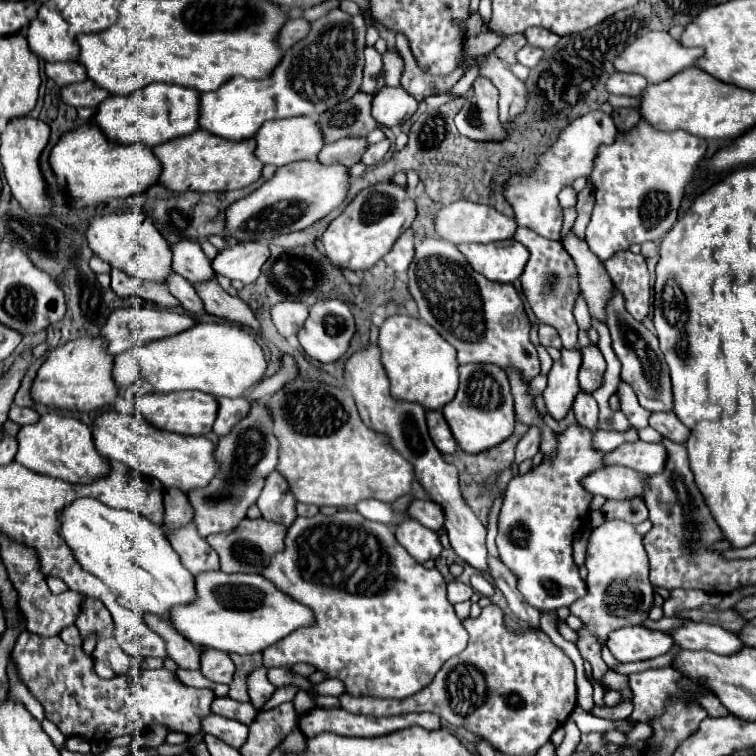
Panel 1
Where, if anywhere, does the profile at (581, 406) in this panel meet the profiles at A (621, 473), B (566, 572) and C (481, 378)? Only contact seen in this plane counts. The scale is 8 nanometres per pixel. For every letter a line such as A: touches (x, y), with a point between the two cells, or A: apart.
A: apart
B: touches (584, 427)
C: apart

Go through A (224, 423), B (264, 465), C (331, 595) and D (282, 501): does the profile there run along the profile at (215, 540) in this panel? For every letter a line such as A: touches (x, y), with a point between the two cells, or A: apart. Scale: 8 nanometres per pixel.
A: apart
B: touches (227, 531)
C: touches (276, 551)
D: touches (273, 521)

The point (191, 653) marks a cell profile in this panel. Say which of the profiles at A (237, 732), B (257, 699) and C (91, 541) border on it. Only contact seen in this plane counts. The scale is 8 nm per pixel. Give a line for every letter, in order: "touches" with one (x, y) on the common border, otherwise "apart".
A: apart
B: apart
C: touches (155, 613)

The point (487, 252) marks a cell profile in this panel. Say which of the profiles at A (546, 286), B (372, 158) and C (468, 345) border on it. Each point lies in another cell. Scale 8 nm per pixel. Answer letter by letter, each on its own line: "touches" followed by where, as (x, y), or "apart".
A: touches (528, 257)
B: apart
C: touches (478, 271)

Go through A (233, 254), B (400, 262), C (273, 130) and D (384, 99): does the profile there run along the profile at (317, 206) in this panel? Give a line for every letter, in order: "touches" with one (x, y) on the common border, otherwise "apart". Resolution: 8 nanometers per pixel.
A: touches (249, 241)
B: apart
C: touches (297, 161)
D: apart

